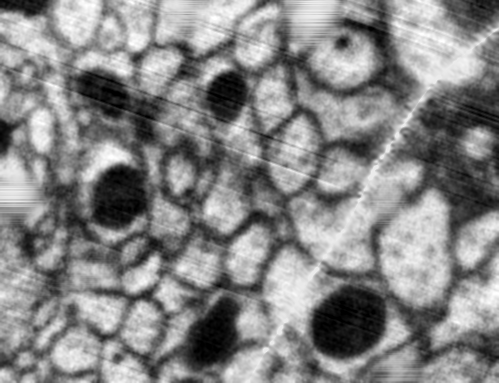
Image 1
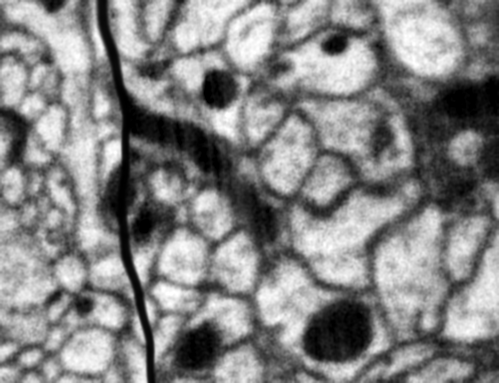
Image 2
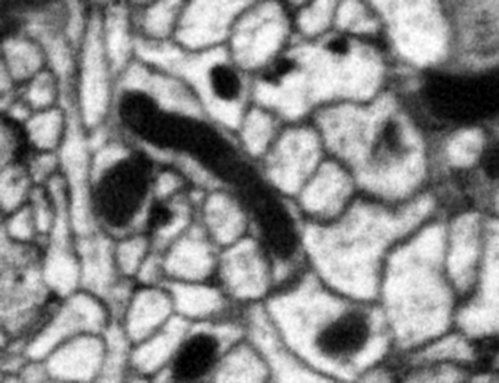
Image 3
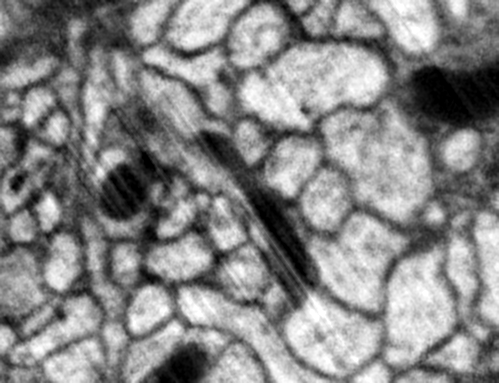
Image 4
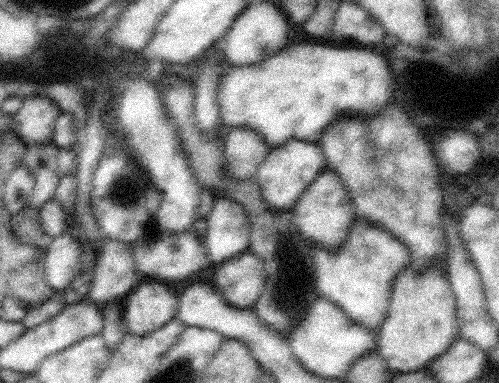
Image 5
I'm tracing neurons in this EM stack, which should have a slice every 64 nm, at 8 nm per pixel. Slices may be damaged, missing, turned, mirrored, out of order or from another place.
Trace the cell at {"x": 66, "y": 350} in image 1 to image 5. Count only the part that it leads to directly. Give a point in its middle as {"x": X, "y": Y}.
{"x": 71, "y": 375}

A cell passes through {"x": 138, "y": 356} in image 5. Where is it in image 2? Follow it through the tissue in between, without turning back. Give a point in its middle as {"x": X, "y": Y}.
{"x": 166, "y": 338}

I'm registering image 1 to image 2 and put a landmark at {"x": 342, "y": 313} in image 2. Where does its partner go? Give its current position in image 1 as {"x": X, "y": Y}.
{"x": 352, "y": 308}

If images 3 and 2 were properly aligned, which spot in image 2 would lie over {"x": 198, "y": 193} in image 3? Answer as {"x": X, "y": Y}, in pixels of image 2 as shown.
{"x": 187, "y": 195}

